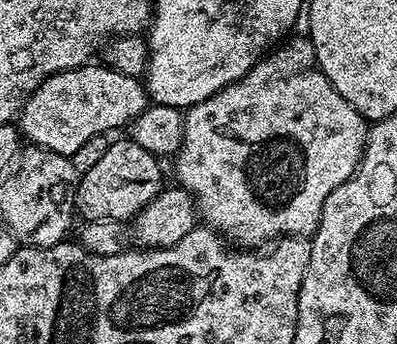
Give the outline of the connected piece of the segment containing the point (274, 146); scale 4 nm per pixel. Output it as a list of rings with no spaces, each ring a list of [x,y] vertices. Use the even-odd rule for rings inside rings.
[[[292,35],[283,43],[275,46],[271,51],[261,57],[258,64],[253,67],[242,79],[227,85],[210,99],[197,105],[191,105],[183,114],[184,134],[182,135],[180,149],[174,154],[176,161],[176,177],[179,188],[185,189],[192,200],[196,202],[198,217],[207,228],[223,235],[229,242],[240,247],[260,247],[263,241],[275,242],[281,237],[307,237],[311,238],[316,232],[322,207],[330,195],[342,183],[351,179],[356,170],[360,168],[360,160],[364,154],[364,142],[368,140],[369,126],[366,118],[346,99],[342,99],[340,92],[326,79],[316,61],[316,52],[311,40],[304,35]]]

